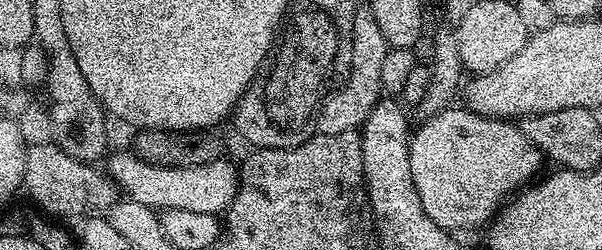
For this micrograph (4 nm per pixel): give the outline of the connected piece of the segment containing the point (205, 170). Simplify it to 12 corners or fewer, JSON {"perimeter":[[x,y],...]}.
{"perimeter":[[129,150],[108,174],[149,207],[225,212],[240,171],[223,157],[192,169]]}

